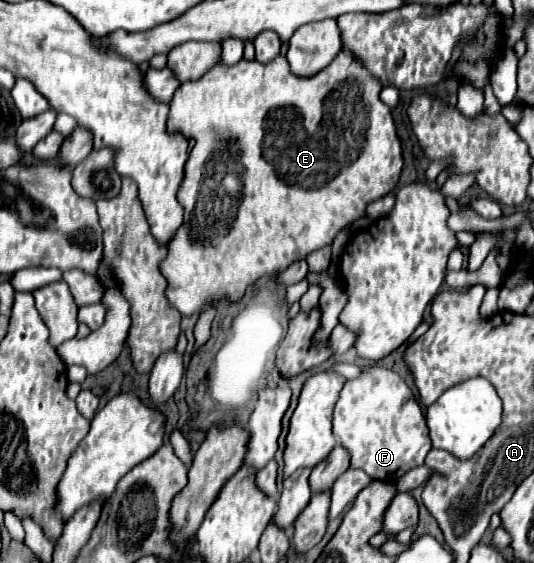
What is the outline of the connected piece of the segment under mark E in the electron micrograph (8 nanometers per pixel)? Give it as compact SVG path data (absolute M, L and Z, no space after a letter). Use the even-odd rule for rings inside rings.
M340 51L340 55L332 61L332 65L328 65L326 69L322 69L320 73L316 73L314 77L308 77L308 79L300 79L300 77L292 75L286 57L278 55L268 65L262 65L258 61L246 61L246 59L238 61L234 67L214 65L200 79L190 81L190 83L182 83L178 87L178 91L174 93L174 97L170 101L170 117L168 117L168 123L166 123L166 131L168 133L182 133L186 139L194 139L196 145L192 149L192 155L186 161L184 181L182 181L182 187L180 187L180 193L178 193L178 201L184 207L184 221L178 227L178 231L174 233L174 239L170 241L170 251L168 251L168 257L160 265L160 271L168 281L166 297L168 297L170 305L180 311L180 315L186 315L186 317L200 315L204 309L216 307L220 301L238 303L246 295L246 289L256 285L260 277L282 273L290 263L294 263L298 259L304 259L308 253L316 251L318 247L330 245L332 237L338 233L338 229L342 229L344 225L348 225L348 223L356 221L358 217L362 217L364 207L370 201L376 201L376 199L380 199L382 195L386 195L394 189L394 185L398 183L400 171L402 171L402 149L400 149L400 139L398 139L398 133L396 133L396 127L394 127L394 121L392 121L392 115L390 115L390 107L384 105L378 97L380 89L382 89L382 85L354 57L350 57L346 51ZM324 101L326 101L326 139L316 135L322 129ZM236 147L242 147L242 165L236 159L238 157Z

